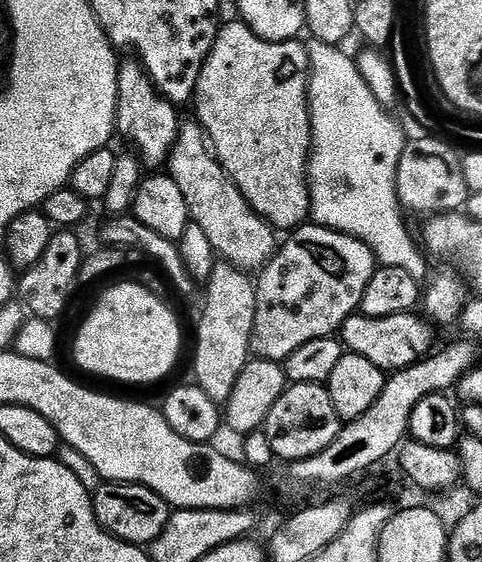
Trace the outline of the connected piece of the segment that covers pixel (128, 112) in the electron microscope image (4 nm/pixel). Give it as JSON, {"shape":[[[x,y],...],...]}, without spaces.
{"shape":[[[122,60],[117,66],[117,124],[116,132],[135,143],[146,166],[164,166],[177,138],[179,128],[178,106],[169,101],[149,77],[140,60]]]}

